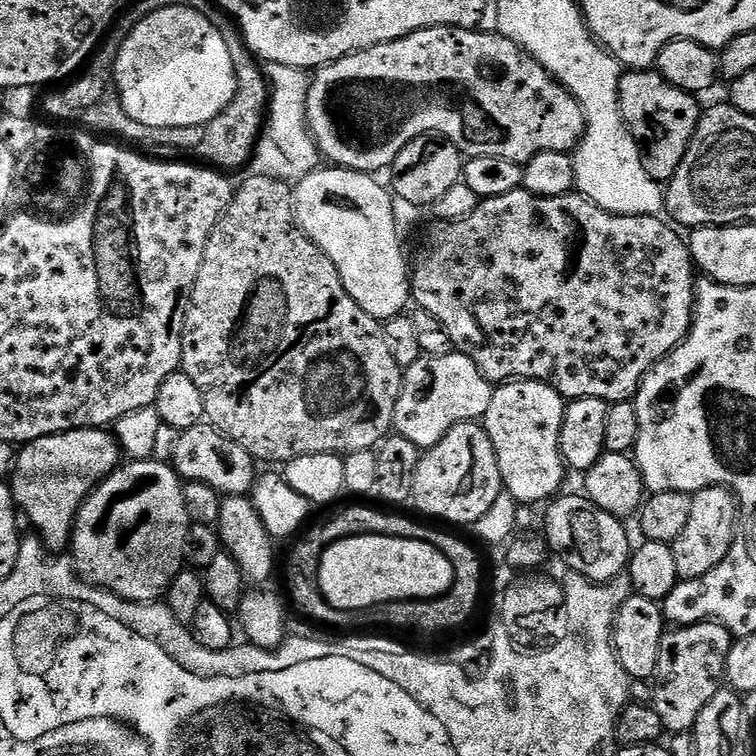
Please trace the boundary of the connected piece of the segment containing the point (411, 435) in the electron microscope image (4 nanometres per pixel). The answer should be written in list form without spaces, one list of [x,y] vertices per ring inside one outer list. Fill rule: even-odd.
[[[455,350],[444,356],[421,355],[420,360],[404,372],[404,384],[392,419],[395,431],[414,442],[416,448],[430,449],[442,442],[454,426],[483,421],[486,410],[490,410],[493,391],[493,385],[468,356]]]

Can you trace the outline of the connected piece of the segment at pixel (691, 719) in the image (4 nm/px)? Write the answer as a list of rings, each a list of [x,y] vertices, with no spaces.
[[[715,620],[685,624],[665,631],[656,674],[650,681],[650,707],[657,712],[665,733],[688,734],[695,729],[702,706],[706,706],[706,702],[710,702],[725,683],[724,671],[733,643],[732,633]]]

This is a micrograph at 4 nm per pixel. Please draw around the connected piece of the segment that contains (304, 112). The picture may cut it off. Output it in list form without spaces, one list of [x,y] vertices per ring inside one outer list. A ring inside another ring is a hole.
[[[268,64],[266,75],[270,81],[270,111],[266,117],[266,128],[272,131],[272,140],[288,164],[297,168],[297,173],[315,172],[321,167],[322,155],[316,139],[308,130],[308,86],[310,76],[305,69],[281,64]]]

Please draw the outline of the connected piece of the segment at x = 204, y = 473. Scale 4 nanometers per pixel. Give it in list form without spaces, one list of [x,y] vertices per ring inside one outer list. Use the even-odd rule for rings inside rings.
[[[201,422],[183,429],[172,444],[170,463],[176,469],[176,475],[185,481],[206,482],[213,490],[226,496],[248,496],[258,479],[258,461],[246,450],[238,446],[234,438],[224,432],[217,432],[213,424]]]

